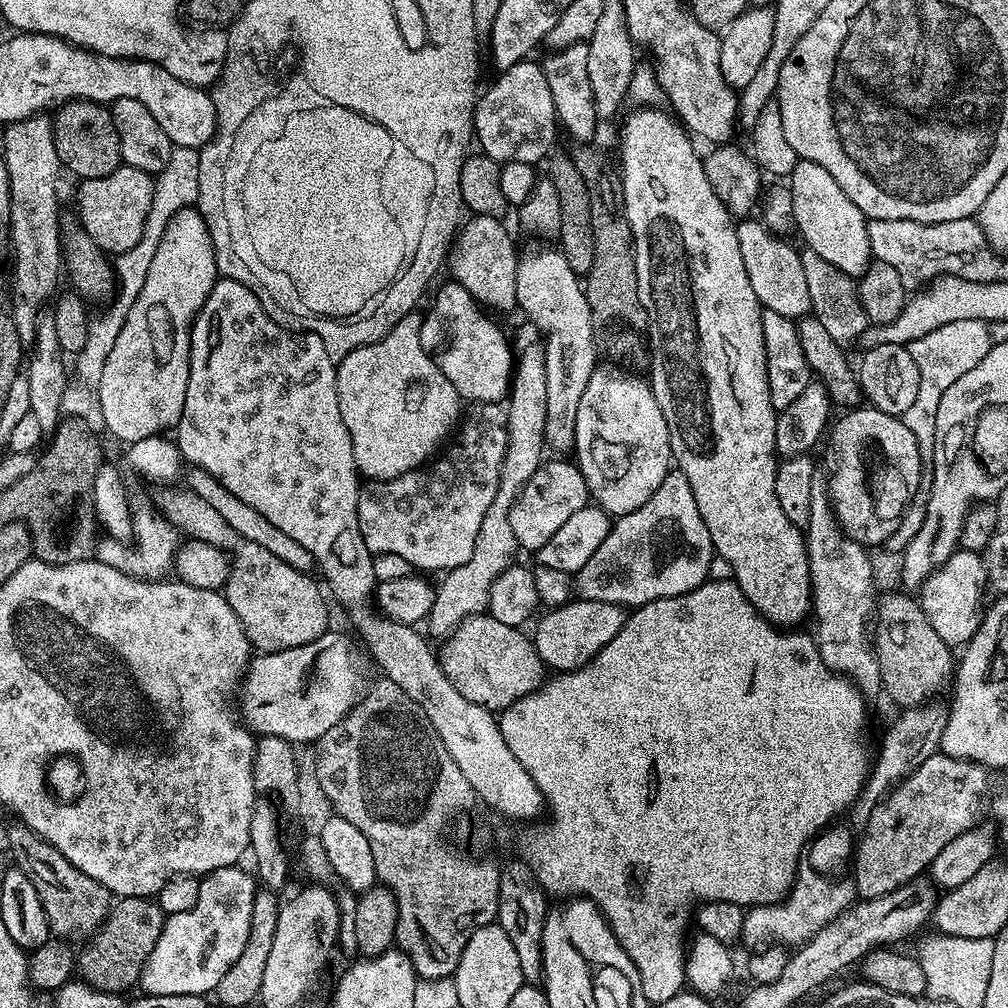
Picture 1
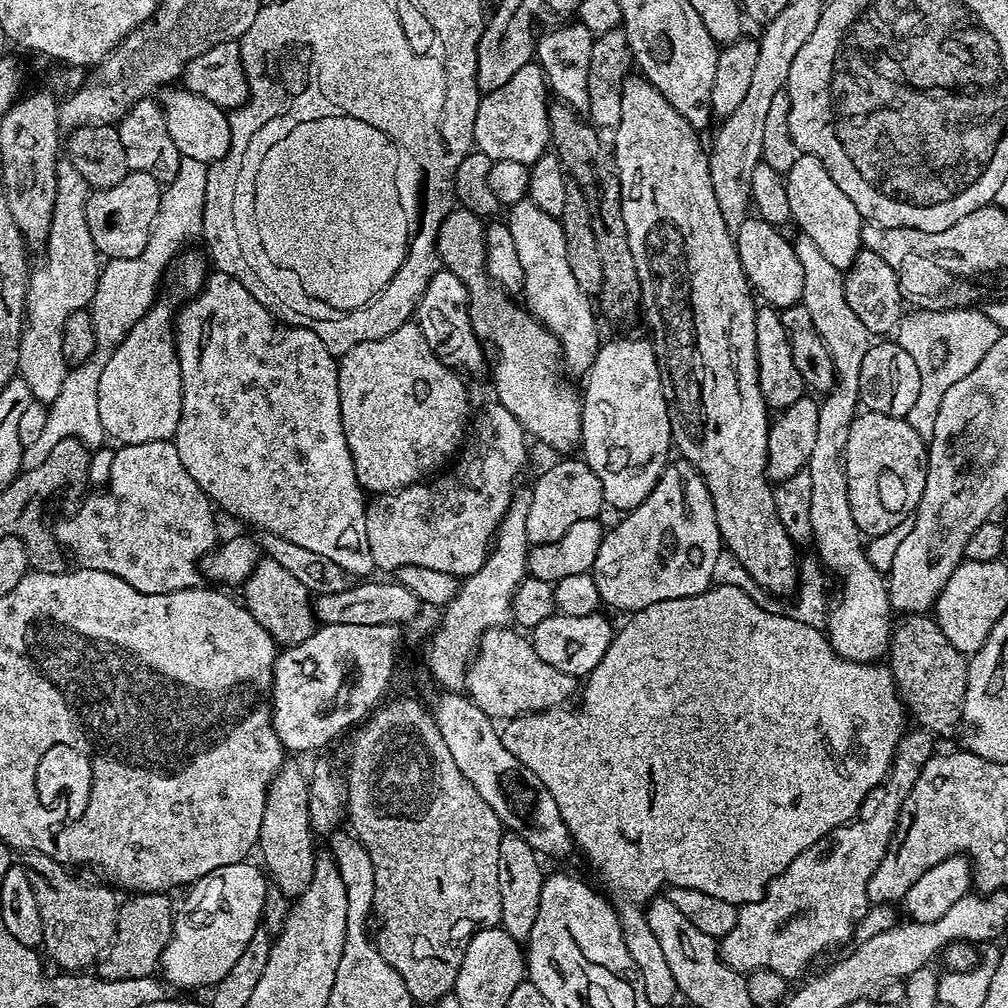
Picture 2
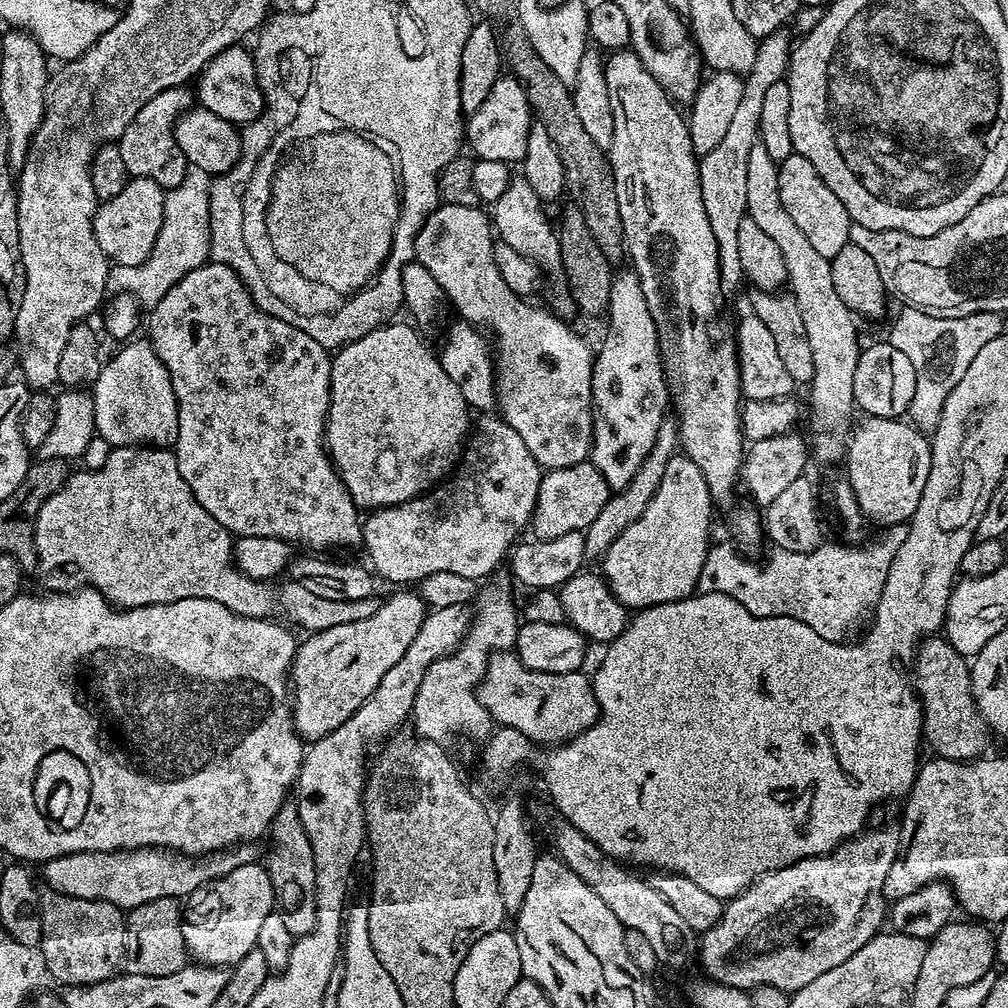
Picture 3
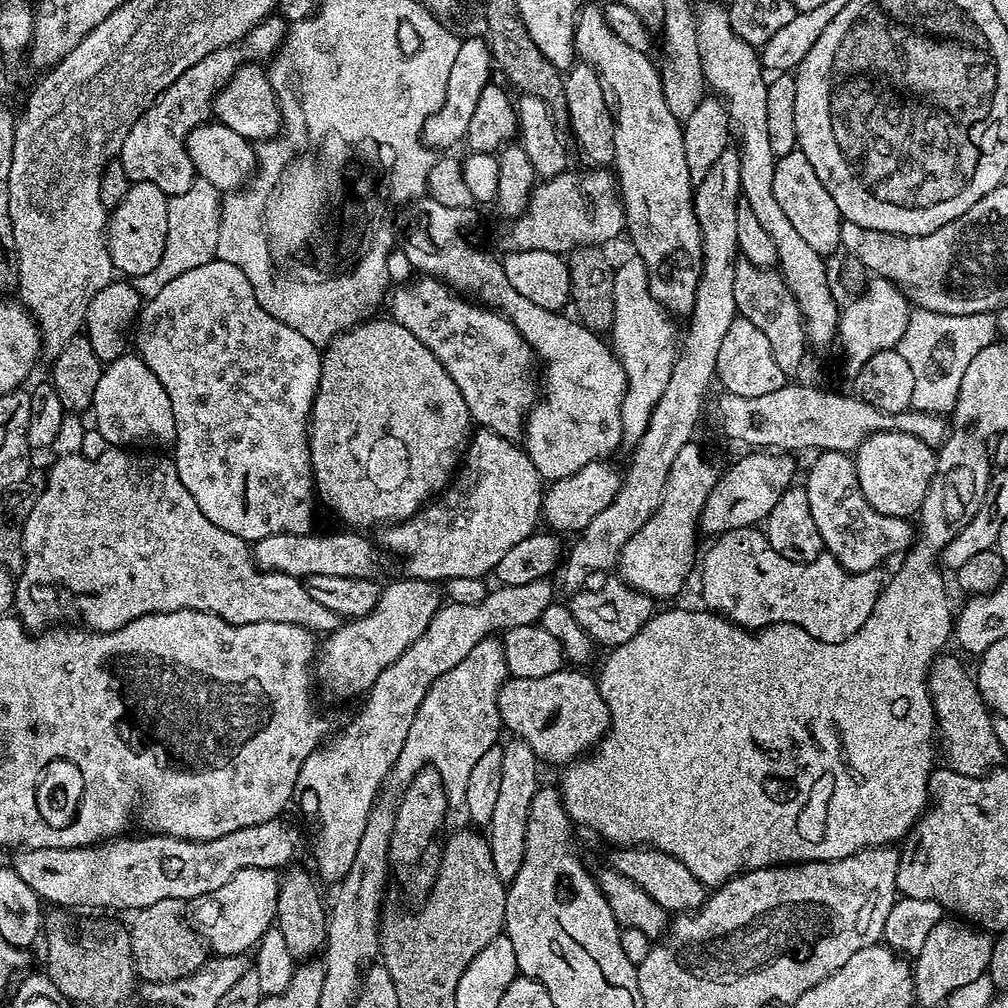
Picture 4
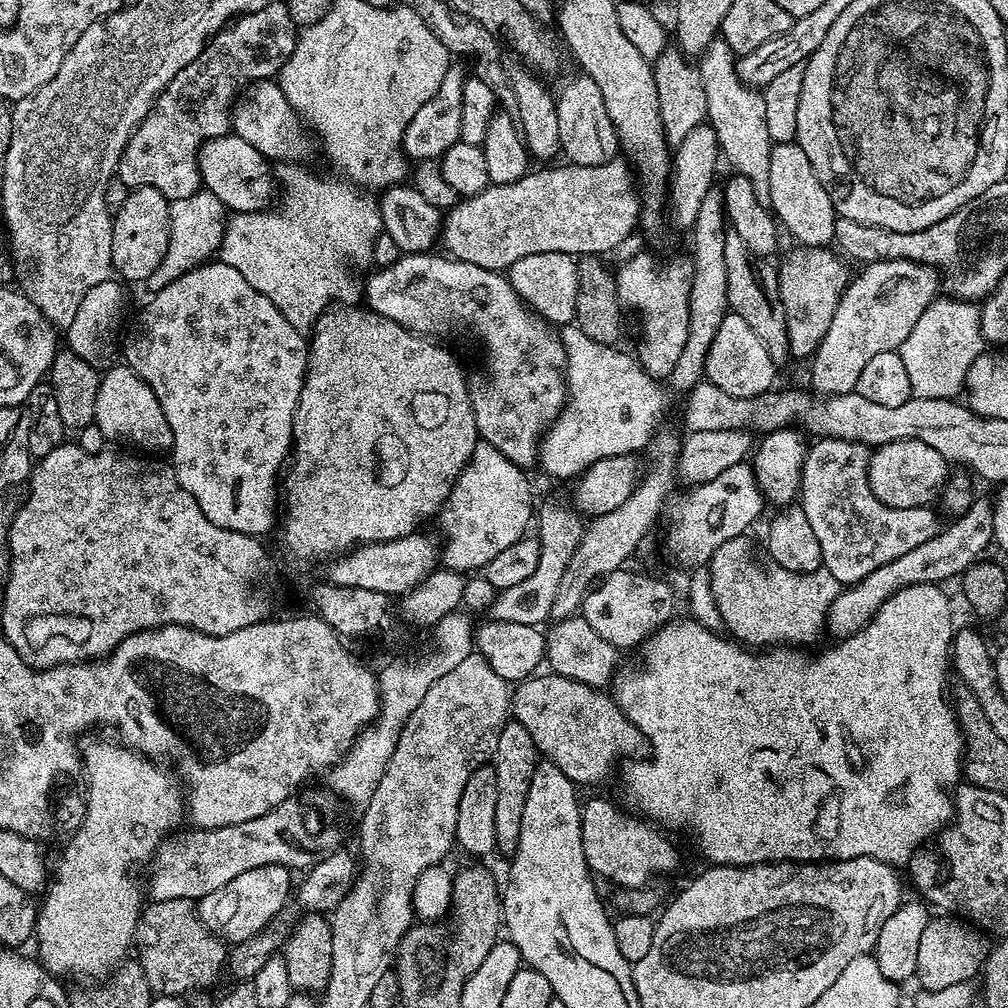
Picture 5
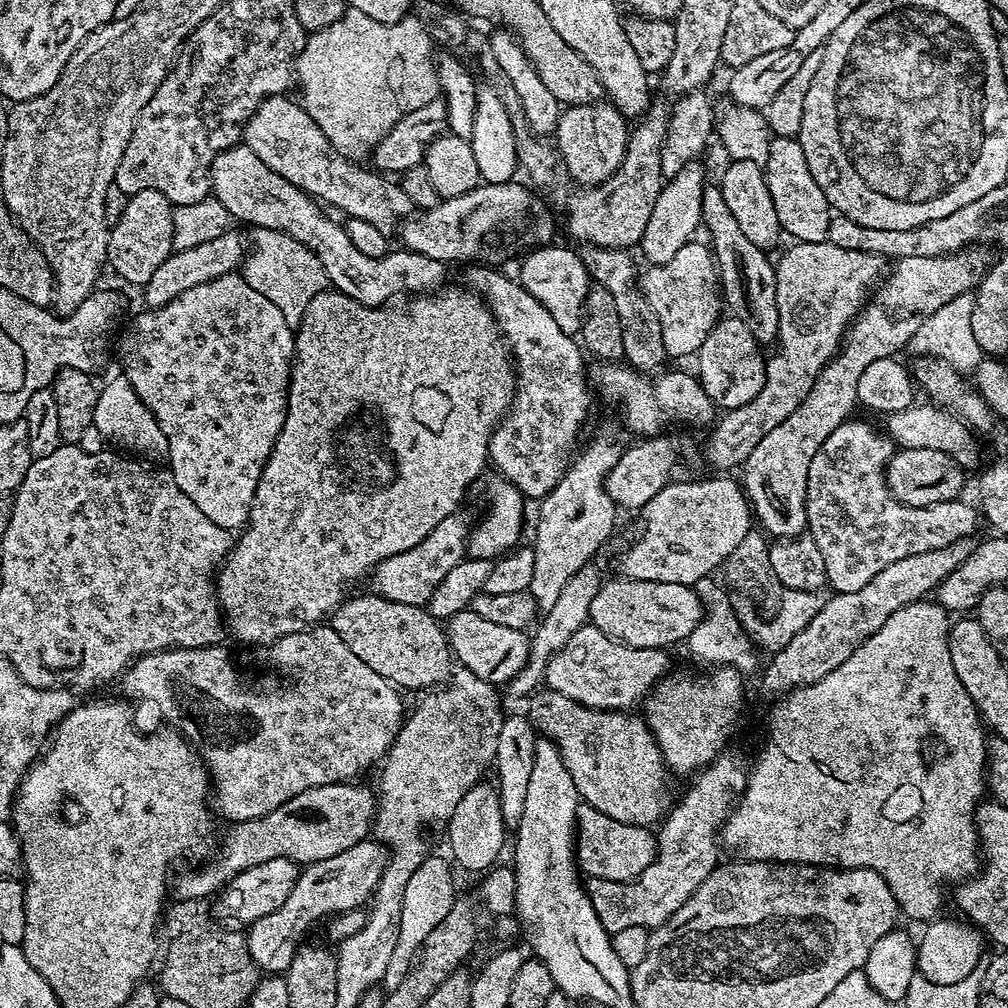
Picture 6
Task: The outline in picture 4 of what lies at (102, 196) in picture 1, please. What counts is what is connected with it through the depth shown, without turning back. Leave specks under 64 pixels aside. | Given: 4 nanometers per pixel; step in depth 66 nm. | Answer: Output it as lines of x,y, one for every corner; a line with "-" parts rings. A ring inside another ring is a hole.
142,182
132,184
116,208
111,209
106,220
106,239
112,267
117,273
135,278
142,274
150,274
150,270
158,266
158,258
162,258
166,242
168,202
169,197
164,196
162,190
154,186
154,182

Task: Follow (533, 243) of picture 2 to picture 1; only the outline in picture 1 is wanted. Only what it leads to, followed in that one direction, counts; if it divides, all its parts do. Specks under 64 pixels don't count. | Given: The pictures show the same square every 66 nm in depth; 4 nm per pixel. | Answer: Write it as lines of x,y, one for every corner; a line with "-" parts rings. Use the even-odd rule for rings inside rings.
559,247
536,248
519,257
516,261
516,308
524,311
538,327
544,331
544,361
546,362
546,430
544,442
553,453
568,454
575,449
574,422
578,418
578,402
582,402
582,394
586,394
586,382
595,374
598,367
598,349
592,319
590,318
590,302
584,293
581,277
570,270
570,262
560,253

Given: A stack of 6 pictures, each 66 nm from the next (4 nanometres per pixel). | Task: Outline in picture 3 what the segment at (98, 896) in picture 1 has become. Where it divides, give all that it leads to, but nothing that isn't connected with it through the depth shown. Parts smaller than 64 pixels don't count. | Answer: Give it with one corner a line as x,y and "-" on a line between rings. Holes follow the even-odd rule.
44,890
40,892
40,917
42,918
42,938
39,950
46,958
53,981
60,986
83,986
101,984
121,971
126,960
126,916
121,908
110,902
74,898
70,894

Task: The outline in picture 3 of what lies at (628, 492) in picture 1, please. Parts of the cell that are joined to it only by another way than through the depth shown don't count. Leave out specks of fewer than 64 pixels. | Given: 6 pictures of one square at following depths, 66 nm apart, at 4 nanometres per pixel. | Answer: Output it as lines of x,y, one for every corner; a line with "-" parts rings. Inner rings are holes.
634,270
615,277
610,286
606,313
608,333
594,356
592,366
592,451
590,463
606,478
609,489
619,490
638,474
650,454
670,404
664,377
660,338
642,294
642,282

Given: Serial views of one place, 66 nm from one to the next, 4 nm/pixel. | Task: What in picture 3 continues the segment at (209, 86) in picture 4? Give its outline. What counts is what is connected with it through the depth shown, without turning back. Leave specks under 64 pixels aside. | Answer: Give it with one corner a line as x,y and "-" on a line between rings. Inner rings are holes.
181,86
162,90
142,106
118,141
129,177
150,178
150,182
158,182
158,186
165,190
182,182
190,165
176,141
176,121
180,119
181,114
193,107
193,104
193,89

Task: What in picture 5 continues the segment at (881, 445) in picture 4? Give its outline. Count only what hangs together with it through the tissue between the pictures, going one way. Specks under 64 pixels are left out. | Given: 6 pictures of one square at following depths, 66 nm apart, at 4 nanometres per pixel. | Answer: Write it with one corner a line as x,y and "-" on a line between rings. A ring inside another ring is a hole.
903,440
881,444
869,455
868,481
870,490
886,506
895,508
923,508
931,505
932,499
937,499
938,493
946,483
950,472
949,461
944,459
938,450
926,446
926,442

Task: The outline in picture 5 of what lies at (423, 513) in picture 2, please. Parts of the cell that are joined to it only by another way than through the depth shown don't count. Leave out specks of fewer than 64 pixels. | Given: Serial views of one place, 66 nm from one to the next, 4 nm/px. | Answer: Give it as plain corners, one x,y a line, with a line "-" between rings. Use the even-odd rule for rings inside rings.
480,442
472,451
472,458
468,461
451,494
438,513
440,520
440,532
442,537
442,564
443,567
453,568
456,572
465,574
475,573
482,570
495,558
506,546
514,546
514,542
525,539
528,523
534,520
534,504
532,508
532,488
528,485
529,473
520,468
506,454
494,450
494,446

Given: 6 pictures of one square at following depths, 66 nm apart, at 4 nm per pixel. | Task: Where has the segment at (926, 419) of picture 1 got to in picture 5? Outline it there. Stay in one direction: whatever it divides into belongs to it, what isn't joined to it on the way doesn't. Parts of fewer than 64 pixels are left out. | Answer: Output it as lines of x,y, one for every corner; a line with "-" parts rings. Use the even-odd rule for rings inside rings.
937,298
926,310
922,310
922,318
914,322
914,330
910,330
910,338
902,342
898,350
902,363
906,366
906,374
910,377
913,396
918,398
942,398
951,400
965,391
965,376
971,364
986,351
986,341
980,325
980,308
975,303
955,298

